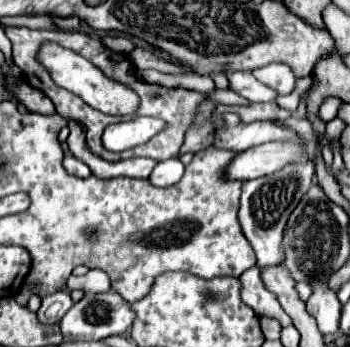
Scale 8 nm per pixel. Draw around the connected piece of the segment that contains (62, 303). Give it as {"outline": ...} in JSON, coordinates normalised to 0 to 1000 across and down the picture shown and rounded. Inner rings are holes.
{"outline":[[[163,836],[151,847],[134,847],[117,865],[117,888],[106,899],[106,916],[123,934],[163,934],[203,882],[209,882],[203,847],[191,836]]]}

